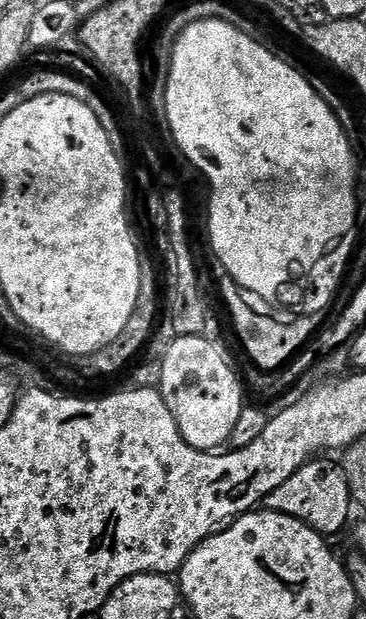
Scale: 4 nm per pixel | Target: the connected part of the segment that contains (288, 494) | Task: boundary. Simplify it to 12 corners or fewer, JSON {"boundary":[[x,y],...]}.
{"boundary":[[311,459],[269,511],[333,538],[350,520],[345,467]]}

